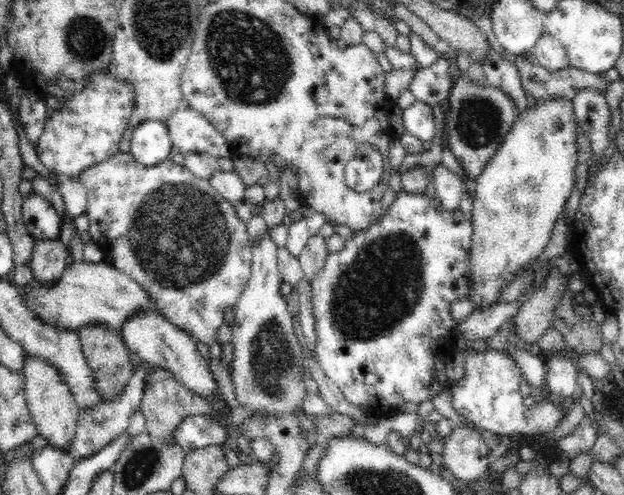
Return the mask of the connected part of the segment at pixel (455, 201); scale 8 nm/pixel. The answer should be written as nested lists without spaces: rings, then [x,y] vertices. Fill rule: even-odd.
[[[438,164],[433,167],[431,180],[435,184],[434,197],[440,200],[442,210],[448,214],[455,213],[465,193],[459,176],[446,166]]]

